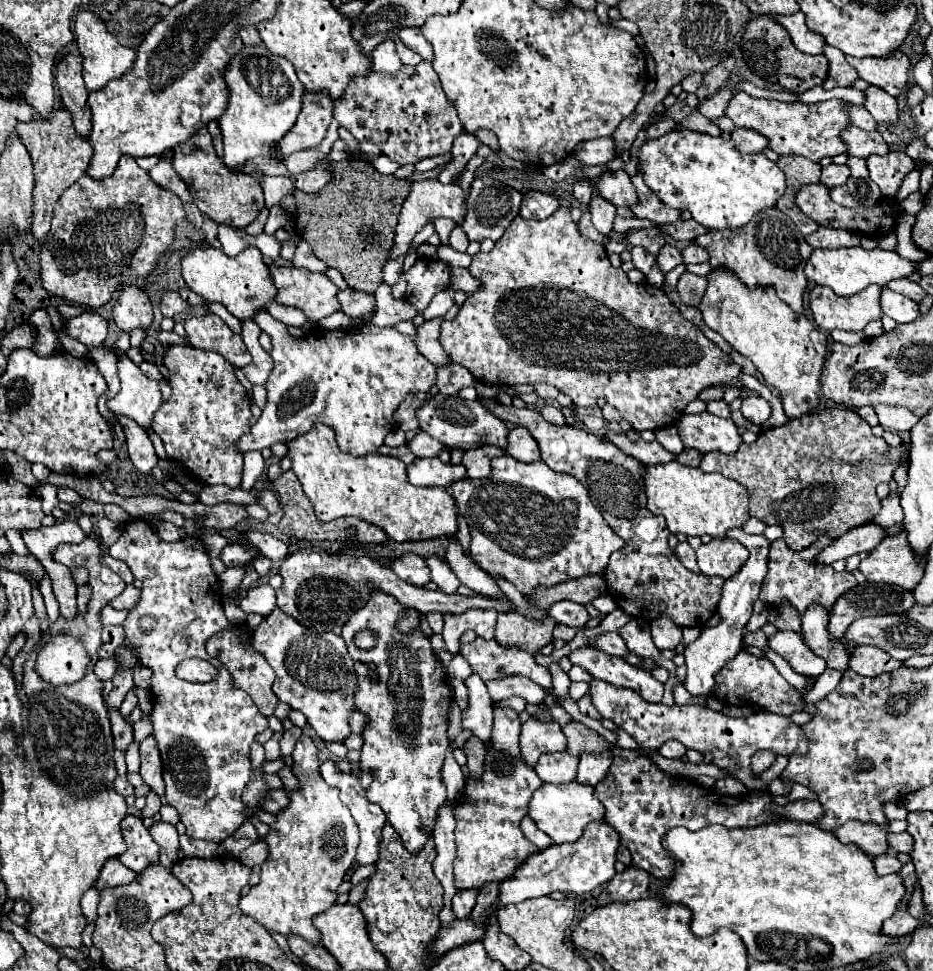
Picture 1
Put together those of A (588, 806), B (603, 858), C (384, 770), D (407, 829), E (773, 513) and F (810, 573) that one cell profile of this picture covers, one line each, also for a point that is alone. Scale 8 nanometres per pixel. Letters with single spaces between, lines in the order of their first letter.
A
B
C D
E
F

